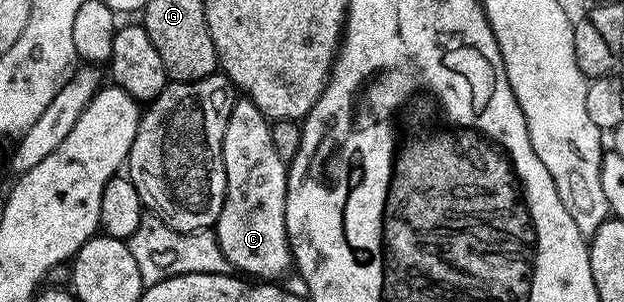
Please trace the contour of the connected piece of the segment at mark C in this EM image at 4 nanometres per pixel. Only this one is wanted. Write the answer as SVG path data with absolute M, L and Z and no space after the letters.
M245 96L236 100L233 112L229 112L229 124L225 124L223 159L227 177L227 199L221 204L221 212L213 227L217 244L221 252L225 252L225 260L229 260L232 271L255 280L282 279L293 266L291 245L285 228L288 163L283 162L281 156L277 156L277 148L273 148L271 122L260 112L257 104L253 104Z

